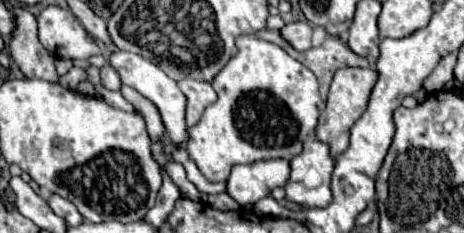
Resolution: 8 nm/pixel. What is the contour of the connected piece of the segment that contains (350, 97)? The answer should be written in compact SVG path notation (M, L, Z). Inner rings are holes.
M348 67L348 69L338 69L336 77L332 79L330 91L328 91L328 101L326 101L326 111L320 115L318 127L316 127L316 137L324 143L330 145L332 157L344 153L344 149L348 147L350 141L350 127L356 123L356 119L364 113L366 105L368 105L368 97L370 91L376 83L376 69L372 67Z

